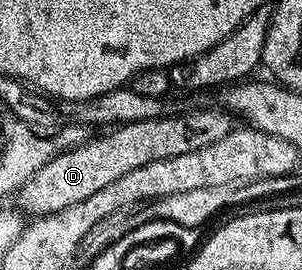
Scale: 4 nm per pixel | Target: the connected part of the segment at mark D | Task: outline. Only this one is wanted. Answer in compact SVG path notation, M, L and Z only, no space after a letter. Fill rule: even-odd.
M196 110L178 116L165 114L161 118L121 123L94 140L62 150L20 186L16 193L21 207L18 208L23 213L28 212L27 215L44 217L86 200L106 184L112 184L120 176L145 164L204 148L231 133L231 115L220 110Z

